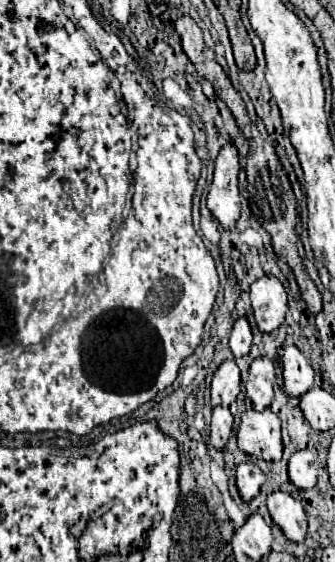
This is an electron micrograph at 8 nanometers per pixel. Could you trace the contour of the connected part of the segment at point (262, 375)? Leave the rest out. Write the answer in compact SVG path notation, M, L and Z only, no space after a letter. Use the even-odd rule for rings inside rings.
M269 358L253 360L249 368L249 378L245 382L245 394L255 410L265 410L273 402L273 382L275 370Z

